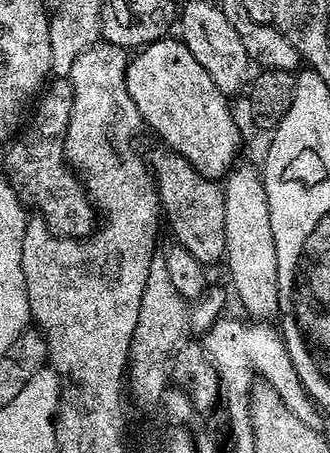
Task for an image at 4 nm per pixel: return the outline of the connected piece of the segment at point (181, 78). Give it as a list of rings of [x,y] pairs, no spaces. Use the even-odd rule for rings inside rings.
[[[158,39],[138,48],[130,56],[125,82],[144,124],[152,127],[174,154],[185,157],[206,179],[219,181],[226,176],[239,151],[239,127],[231,116],[228,96],[213,85],[213,77],[201,69],[182,39]]]

